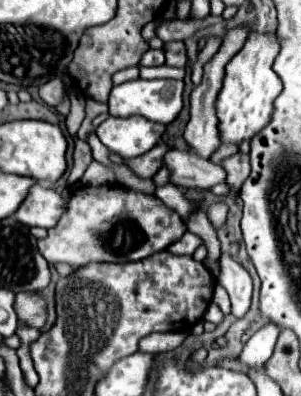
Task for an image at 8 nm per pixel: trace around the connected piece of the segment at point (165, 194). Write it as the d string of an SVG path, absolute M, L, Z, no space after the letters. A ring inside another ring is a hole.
M164 185L164 187L157 187L155 195L170 209L174 209L180 217L188 217L194 207L182 197L182 189L176 185Z

